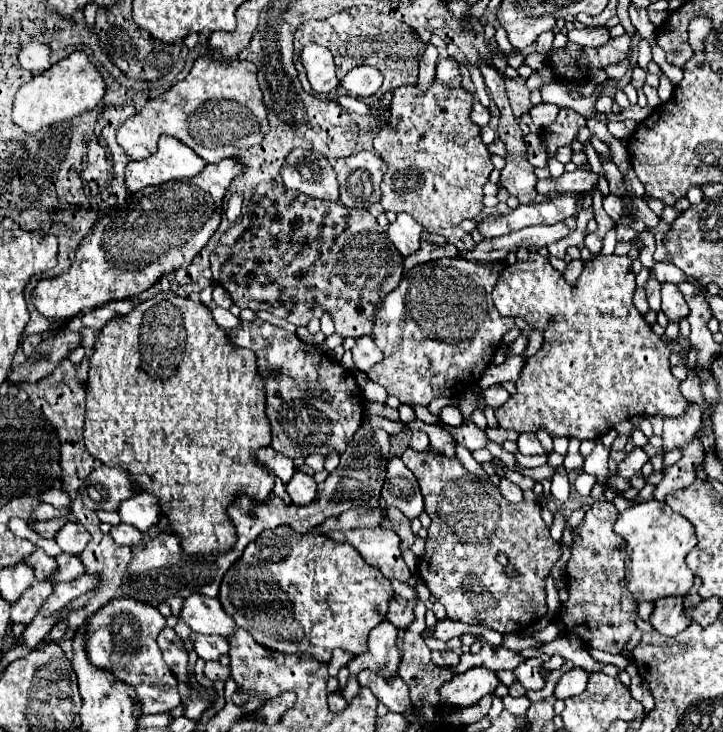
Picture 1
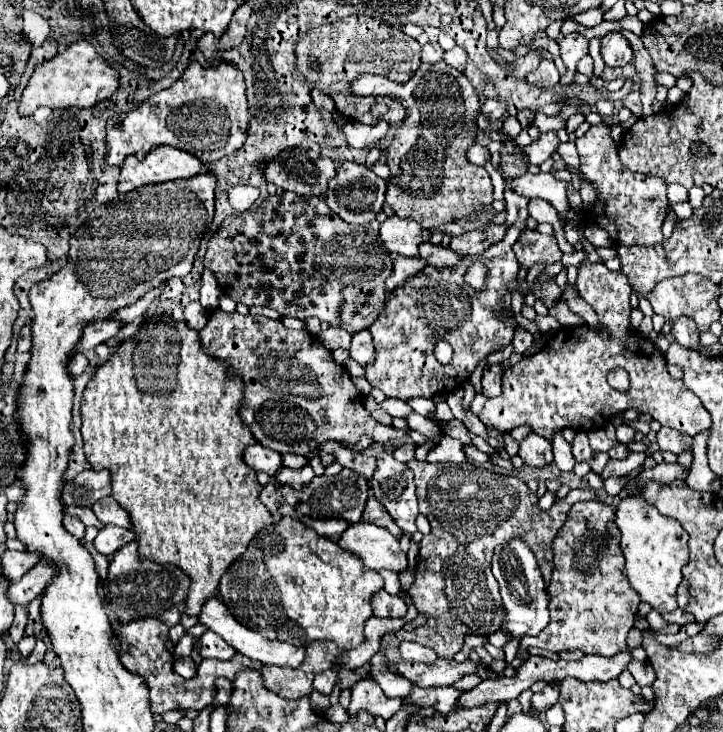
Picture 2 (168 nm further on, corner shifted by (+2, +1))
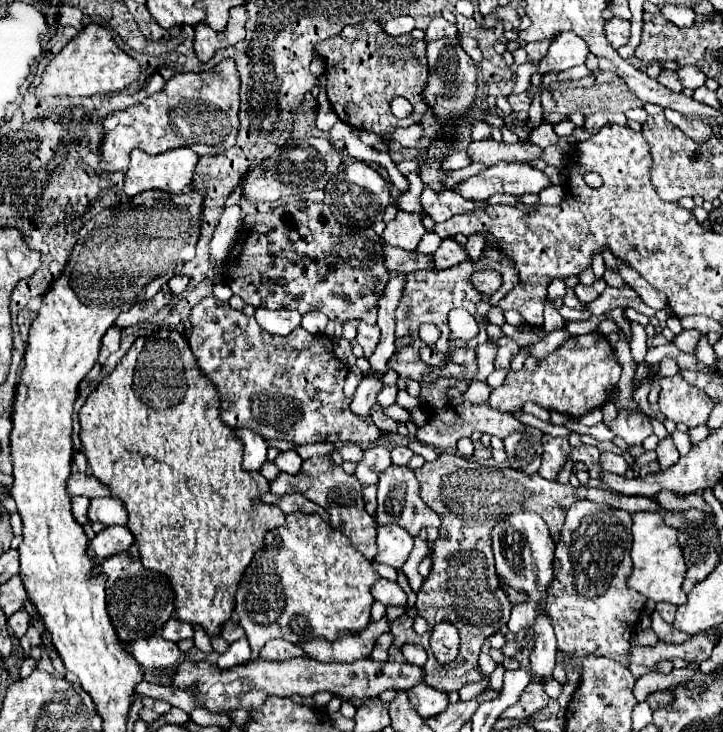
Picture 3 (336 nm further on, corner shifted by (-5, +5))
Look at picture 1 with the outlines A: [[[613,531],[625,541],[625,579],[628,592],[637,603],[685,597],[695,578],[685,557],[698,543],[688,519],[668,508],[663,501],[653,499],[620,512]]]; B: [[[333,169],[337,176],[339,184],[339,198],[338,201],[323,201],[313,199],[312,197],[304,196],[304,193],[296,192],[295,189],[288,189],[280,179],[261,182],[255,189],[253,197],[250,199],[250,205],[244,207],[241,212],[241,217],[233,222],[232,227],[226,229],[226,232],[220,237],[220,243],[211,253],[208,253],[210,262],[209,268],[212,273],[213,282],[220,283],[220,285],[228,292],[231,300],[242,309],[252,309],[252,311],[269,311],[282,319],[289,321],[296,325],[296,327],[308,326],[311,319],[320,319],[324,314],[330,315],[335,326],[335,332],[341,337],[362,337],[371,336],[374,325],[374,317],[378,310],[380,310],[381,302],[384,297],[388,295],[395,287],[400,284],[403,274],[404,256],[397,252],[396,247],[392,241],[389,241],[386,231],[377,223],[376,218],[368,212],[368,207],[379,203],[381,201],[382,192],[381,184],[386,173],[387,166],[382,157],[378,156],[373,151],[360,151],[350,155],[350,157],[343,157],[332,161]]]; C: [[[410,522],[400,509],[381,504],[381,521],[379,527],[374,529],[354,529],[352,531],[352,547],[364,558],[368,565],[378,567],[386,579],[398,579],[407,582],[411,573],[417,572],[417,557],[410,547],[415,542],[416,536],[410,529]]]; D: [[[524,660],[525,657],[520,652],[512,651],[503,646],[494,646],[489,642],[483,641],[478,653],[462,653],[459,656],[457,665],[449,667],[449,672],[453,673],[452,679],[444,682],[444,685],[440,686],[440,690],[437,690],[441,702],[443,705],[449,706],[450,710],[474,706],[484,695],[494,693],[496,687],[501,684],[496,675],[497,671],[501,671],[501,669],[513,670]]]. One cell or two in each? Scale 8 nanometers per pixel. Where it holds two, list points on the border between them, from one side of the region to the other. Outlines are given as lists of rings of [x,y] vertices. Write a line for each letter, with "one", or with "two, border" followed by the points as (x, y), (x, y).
A: one
B: two, border (337, 201), (346, 208), (364, 208), (366, 210)
C: two, border (379, 526), (389, 528), (399, 538), (403, 561), (412, 572)
D: two, border (495, 672), (487, 668), (474, 666), (464, 672), (453, 675)

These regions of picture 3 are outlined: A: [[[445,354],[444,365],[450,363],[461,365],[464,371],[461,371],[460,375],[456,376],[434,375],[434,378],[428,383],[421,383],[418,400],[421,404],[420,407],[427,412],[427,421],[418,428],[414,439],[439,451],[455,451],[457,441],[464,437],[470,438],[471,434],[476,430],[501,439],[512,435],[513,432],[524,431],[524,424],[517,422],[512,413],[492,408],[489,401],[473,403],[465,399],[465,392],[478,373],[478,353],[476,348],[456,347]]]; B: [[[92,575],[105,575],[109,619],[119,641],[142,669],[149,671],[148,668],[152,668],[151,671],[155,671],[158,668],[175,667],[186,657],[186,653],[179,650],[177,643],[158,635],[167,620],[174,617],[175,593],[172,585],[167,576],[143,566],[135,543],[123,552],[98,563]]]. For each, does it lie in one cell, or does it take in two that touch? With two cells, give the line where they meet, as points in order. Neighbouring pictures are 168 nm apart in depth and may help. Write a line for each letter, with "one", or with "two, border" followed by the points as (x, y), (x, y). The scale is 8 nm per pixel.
A: one
B: two, border (157, 635), (130, 641), (125, 645)

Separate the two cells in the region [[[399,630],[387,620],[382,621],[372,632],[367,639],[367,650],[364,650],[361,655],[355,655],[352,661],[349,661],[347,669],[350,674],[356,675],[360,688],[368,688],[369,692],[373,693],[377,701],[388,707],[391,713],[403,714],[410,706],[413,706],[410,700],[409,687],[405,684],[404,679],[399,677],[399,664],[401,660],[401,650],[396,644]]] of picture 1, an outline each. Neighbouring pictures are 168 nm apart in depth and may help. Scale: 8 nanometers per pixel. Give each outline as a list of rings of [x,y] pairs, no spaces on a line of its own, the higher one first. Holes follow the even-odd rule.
[[[387,620],[376,625],[368,636],[368,649],[349,661],[347,669],[350,674],[357,676],[361,672],[369,671],[384,677],[385,680],[393,680],[399,676],[402,652],[396,644],[398,632],[398,628]]]
[[[365,671],[357,675],[357,680],[360,688],[368,688],[376,700],[386,705],[391,713],[403,714],[410,709],[410,706],[413,706],[409,687],[402,677],[397,676],[393,680],[385,680],[376,673]]]

